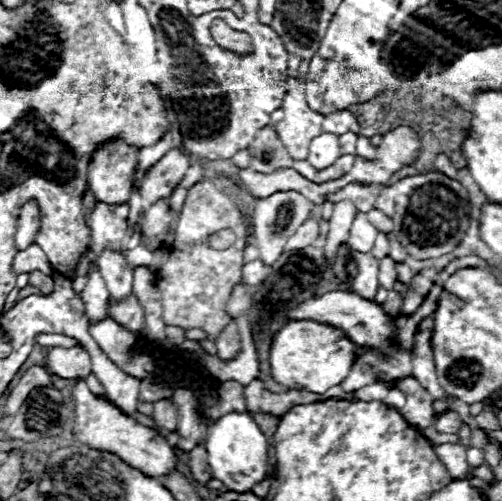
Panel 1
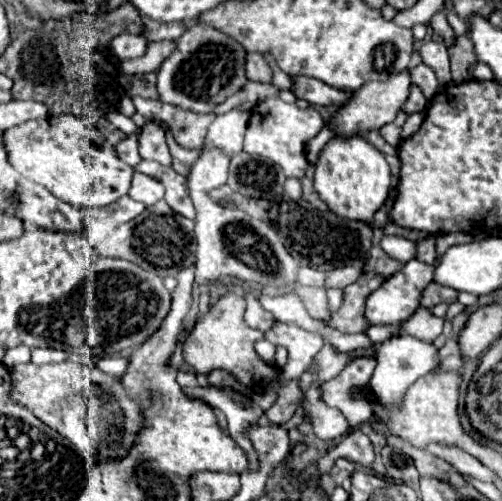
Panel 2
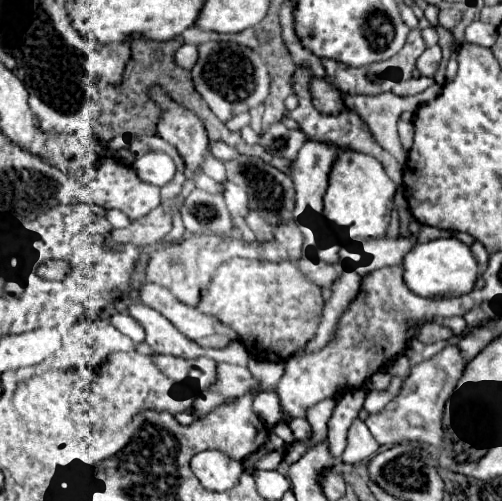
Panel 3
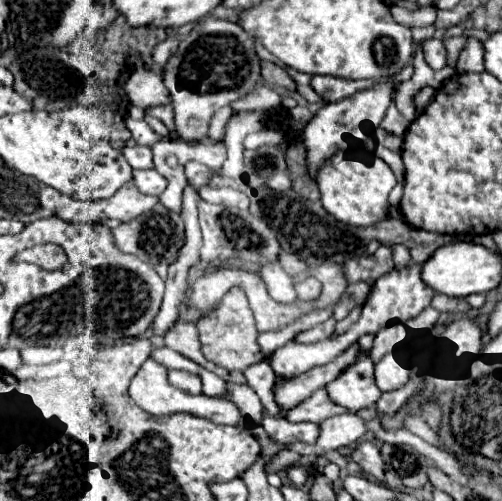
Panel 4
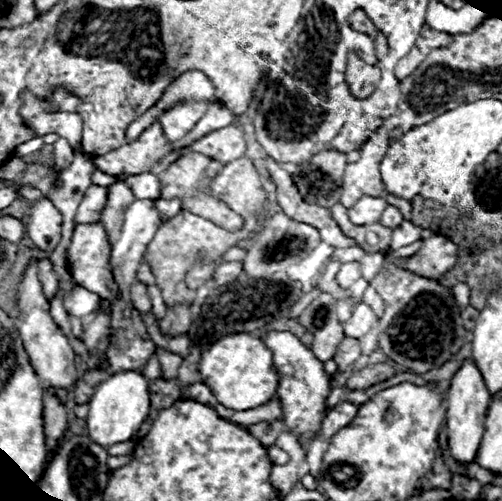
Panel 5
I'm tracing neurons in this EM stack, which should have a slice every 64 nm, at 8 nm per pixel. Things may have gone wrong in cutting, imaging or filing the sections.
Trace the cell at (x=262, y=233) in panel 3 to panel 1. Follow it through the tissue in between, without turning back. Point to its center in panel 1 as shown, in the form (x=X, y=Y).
(x=251, y=274)

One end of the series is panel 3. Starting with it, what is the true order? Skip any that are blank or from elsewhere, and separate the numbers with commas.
3, 1, 5, 4, 2

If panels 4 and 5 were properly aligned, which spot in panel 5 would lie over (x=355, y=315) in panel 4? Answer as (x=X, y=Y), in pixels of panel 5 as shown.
(x=139, y=299)

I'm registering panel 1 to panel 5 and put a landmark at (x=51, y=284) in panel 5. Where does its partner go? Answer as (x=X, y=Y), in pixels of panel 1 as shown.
(x=110, y=396)

